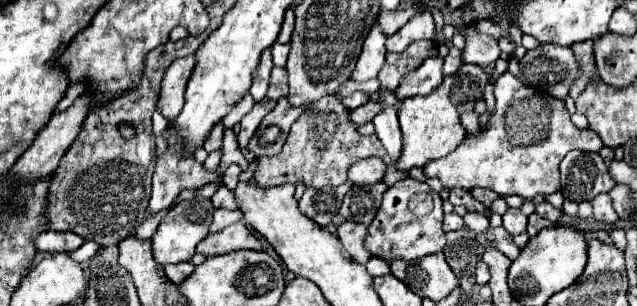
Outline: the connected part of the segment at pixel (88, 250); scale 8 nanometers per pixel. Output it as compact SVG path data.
M86 241L80 249L76 249L76 251L72 253L72 259L74 259L74 261L78 259L78 263L84 263L84 261L88 261L96 251L98 251L98 245L96 245L94 241Z

